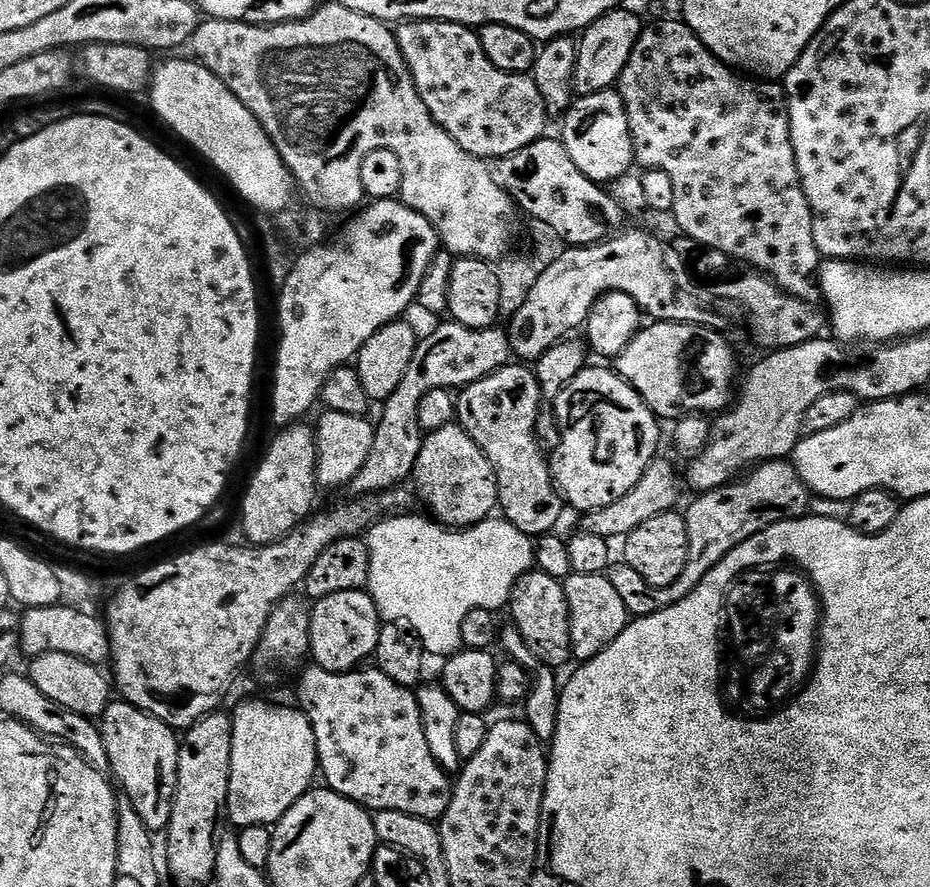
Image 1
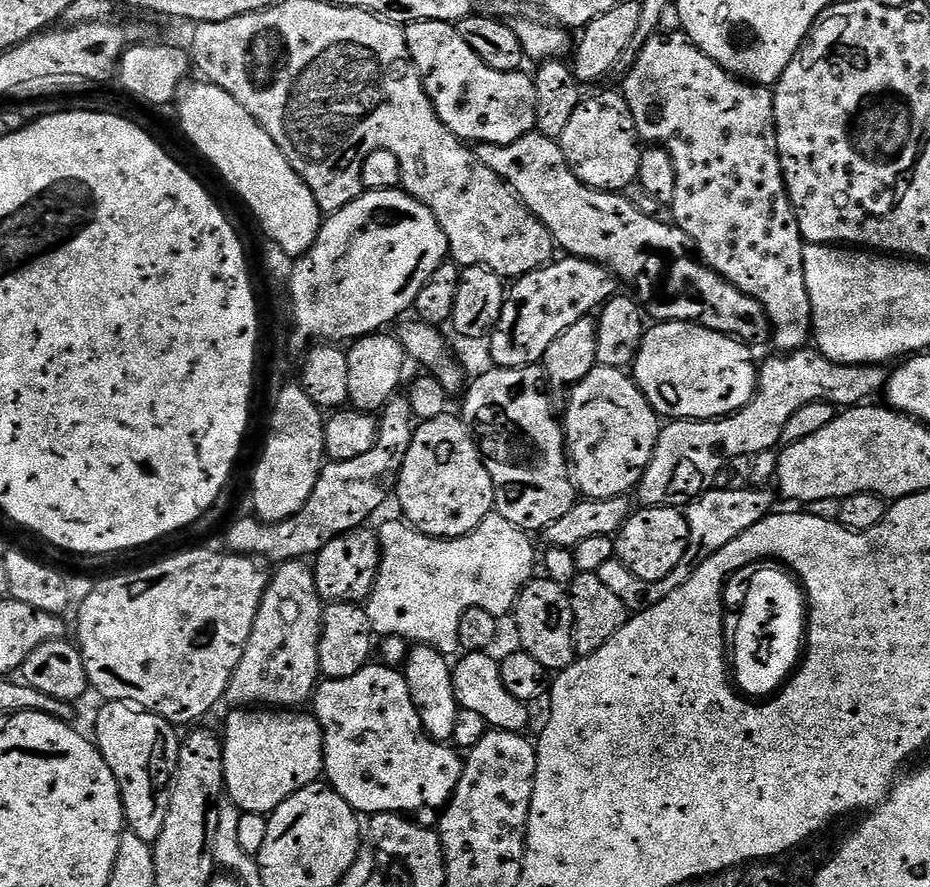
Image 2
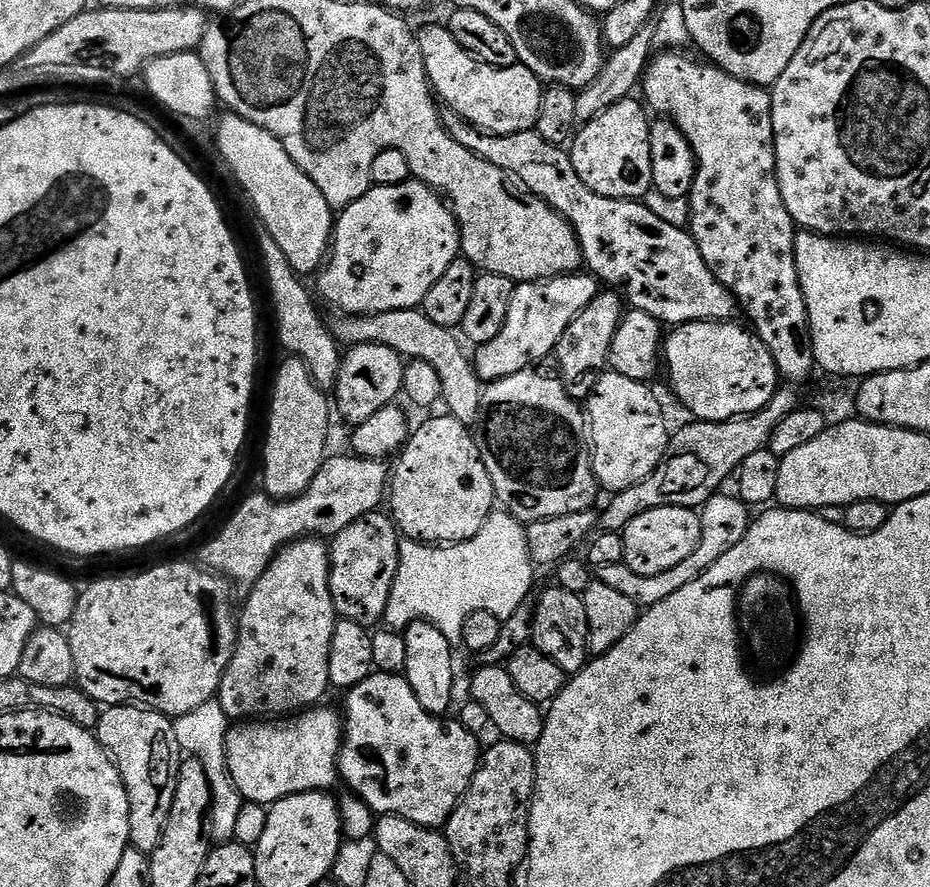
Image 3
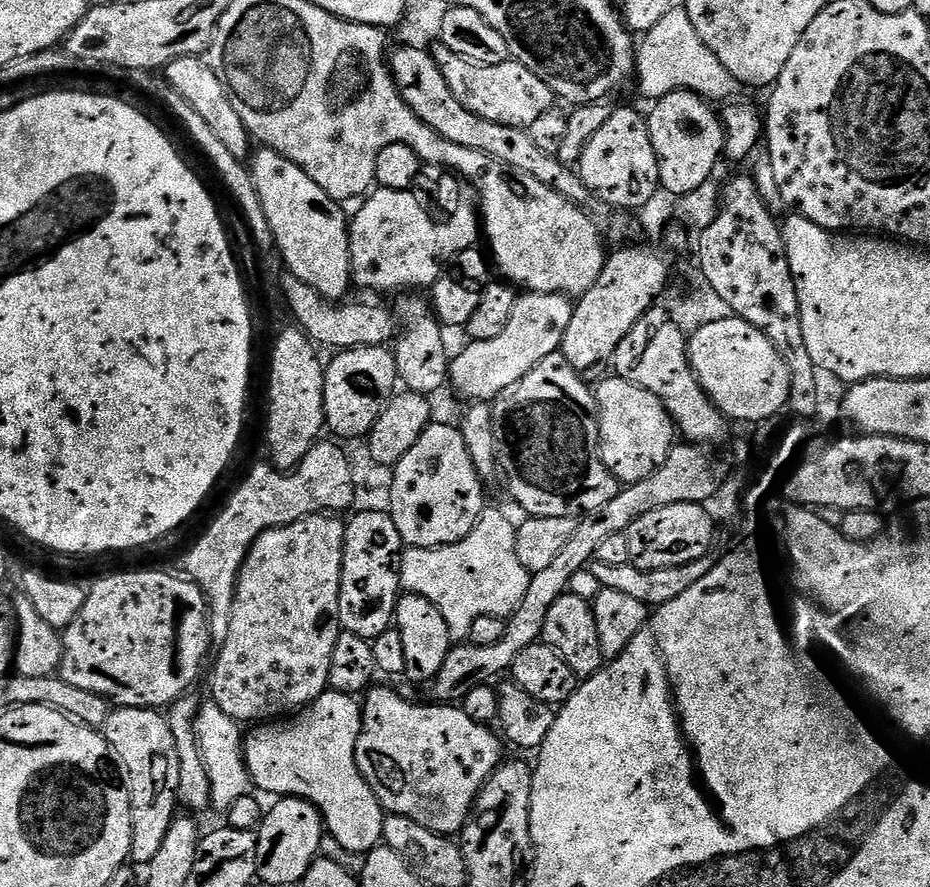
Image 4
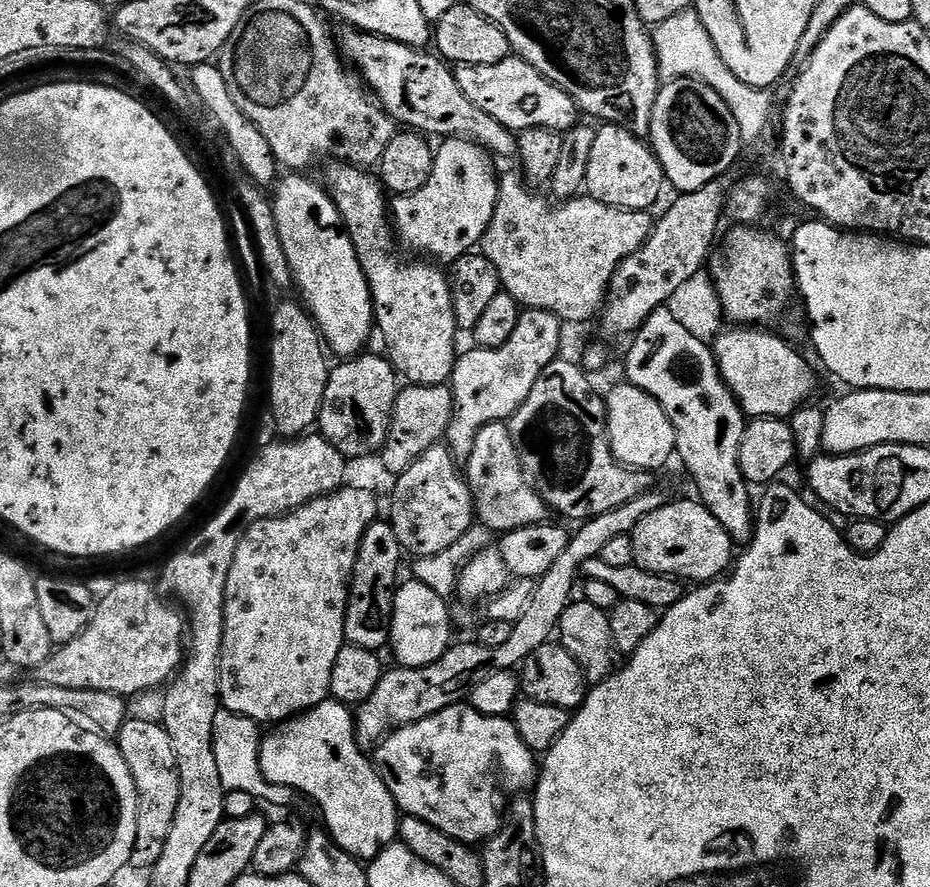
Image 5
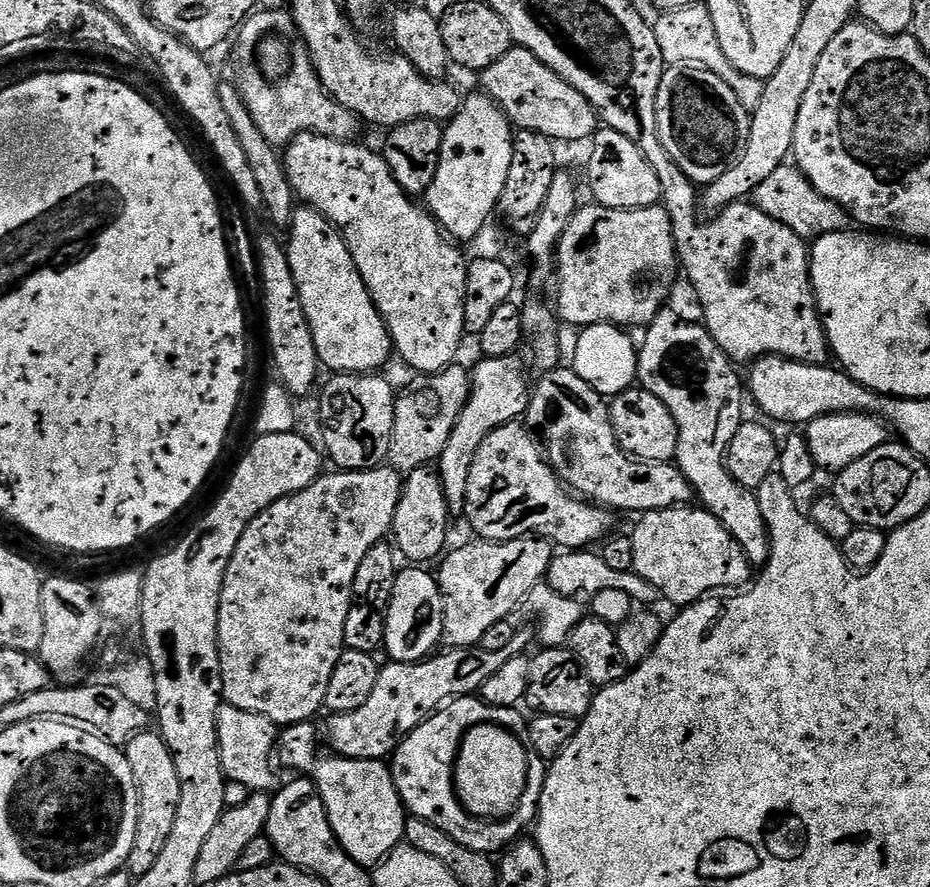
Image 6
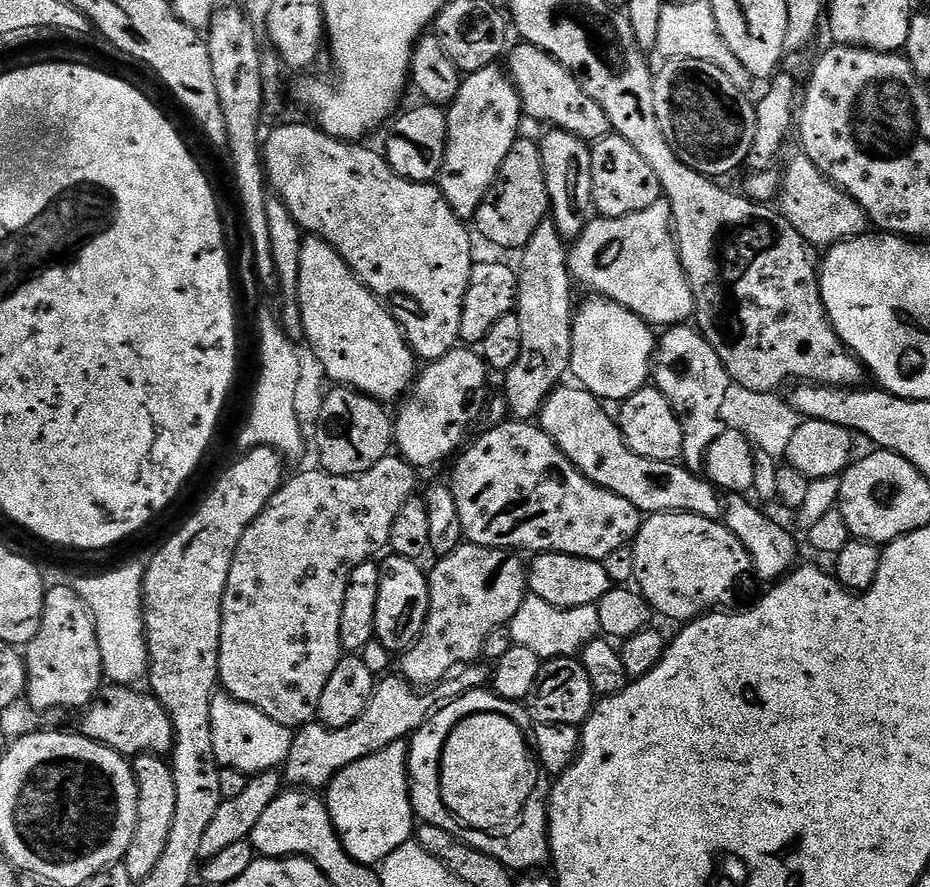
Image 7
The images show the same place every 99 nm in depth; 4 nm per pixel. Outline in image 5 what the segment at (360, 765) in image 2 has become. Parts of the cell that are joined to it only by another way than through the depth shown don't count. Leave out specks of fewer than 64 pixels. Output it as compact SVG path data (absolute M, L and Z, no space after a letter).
M464 702L451 704L448 708L442 709L438 714L434 714L430 718L422 718L418 722L406 725L405 728L398 728L392 731L387 738L376 745L374 749L374 763L376 765L376 773L380 775L382 782L386 782L386 786L394 798L396 807L400 809L403 815L422 818L422 822L430 822L430 826L442 830L442 834L450 834L450 838L461 840L463 844L470 844L473 846L479 845L485 840L489 840L489 838L500 829L501 823L506 815L506 799L504 800L504 795L506 795L507 792L512 792L511 794L520 794L525 790L531 789L538 776L537 757L526 746L526 742L522 742L516 725L512 723L511 719L502 716L478 714L478 710L474 710Z

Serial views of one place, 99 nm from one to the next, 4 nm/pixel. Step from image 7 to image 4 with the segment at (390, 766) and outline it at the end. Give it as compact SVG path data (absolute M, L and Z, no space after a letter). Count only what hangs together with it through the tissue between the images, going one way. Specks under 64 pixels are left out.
M329 690L321 694L321 696L319 696L313 704L309 704L307 708L301 708L299 712L289 715L287 718L280 718L275 722L265 723L263 726L257 727L260 729L258 729L253 736L248 734L244 737L244 757L246 758L248 772L252 776L253 785L255 785L261 793L273 792L273 797L276 798L297 796L299 800L308 800L319 810L320 817L324 820L324 827L327 835L331 837L331 839L333 836L333 838L336 839L346 851L360 852L359 854L367 854L371 852L372 849L381 847L384 839L384 818L386 815L383 806L380 805L378 798L374 794L374 790L370 788L370 782L366 782L366 778L360 773L358 762L356 761L356 747L358 746L358 738L360 737L360 731L362 730L363 717L364 713L362 711L362 704L357 697Z

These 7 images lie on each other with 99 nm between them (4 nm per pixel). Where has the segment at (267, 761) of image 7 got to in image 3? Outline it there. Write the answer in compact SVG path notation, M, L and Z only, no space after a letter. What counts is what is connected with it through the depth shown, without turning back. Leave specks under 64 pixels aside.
M213 698L198 710L190 710L190 714L182 714L172 720L174 738L178 738L181 753L191 759L202 762L202 770L206 770L206 778L212 791L212 812L208 816L208 834L216 844L227 844L234 837L234 825L238 818L238 810L242 810L245 799L234 786L232 776L228 772L226 762L226 734L230 721L226 710L222 710L219 699Z

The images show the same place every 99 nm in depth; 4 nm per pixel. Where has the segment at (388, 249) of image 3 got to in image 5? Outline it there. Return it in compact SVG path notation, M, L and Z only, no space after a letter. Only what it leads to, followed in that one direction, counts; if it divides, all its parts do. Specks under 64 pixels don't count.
M448 138L441 144L444 145L435 149L436 161L426 186L422 186L422 190L414 194L395 197L390 204L390 220L394 225L395 235L403 247L405 244L406 247L421 252L424 255L421 257L431 258L436 262L444 262L440 260L451 262L469 255L475 249L472 247L475 244L477 247L483 241L486 230L494 218L500 182L498 172L492 169L494 157L487 149L459 138Z

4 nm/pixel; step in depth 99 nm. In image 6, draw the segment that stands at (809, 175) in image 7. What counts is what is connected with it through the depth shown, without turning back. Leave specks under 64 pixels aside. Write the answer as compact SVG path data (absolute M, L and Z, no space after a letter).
M786 162L762 182L754 193L754 203L761 208L770 218L782 222L782 226L790 226L794 234L798 234L806 242L814 242L820 236L843 232L849 227L850 217L848 211L838 202L818 194L814 186L800 173L795 163Z

